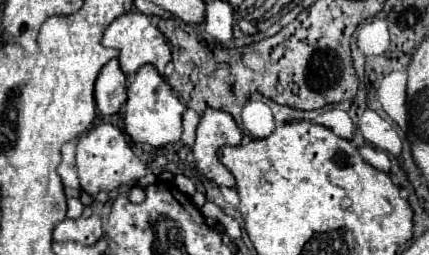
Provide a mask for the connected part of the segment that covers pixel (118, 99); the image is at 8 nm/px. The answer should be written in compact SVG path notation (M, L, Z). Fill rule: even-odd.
M111 59L99 73L95 83L95 103L103 115L117 113L125 103L127 79L119 69L119 61Z

